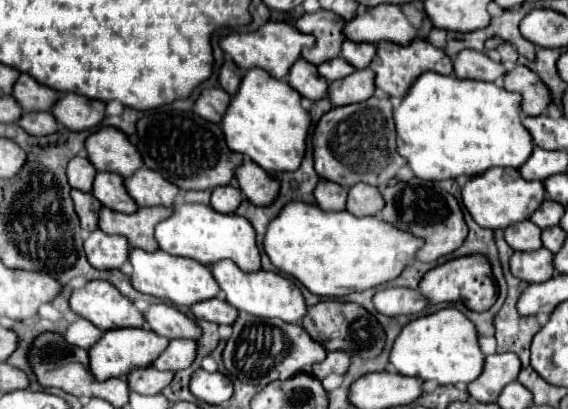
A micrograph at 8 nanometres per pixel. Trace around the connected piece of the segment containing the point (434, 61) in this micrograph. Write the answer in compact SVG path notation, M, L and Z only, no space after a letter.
M416 38L406 46L394 44L394 42L378 42L376 58L372 60L370 68L376 74L376 88L384 90L388 96L402 98L408 92L410 84L428 70L438 72L438 74L452 74L452 60L444 54L444 50L432 46L430 42L426 42L422 38Z

